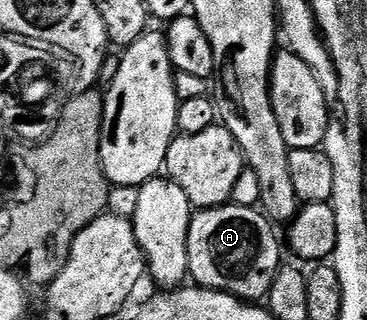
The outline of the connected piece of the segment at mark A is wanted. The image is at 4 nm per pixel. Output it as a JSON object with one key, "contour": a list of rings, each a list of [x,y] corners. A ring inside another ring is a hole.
{"contour":[[[231,202],[218,206],[217,208],[202,208],[193,211],[192,221],[190,222],[190,232],[188,234],[188,274],[189,277],[201,288],[212,288],[215,292],[229,292],[231,296],[237,296],[239,300],[245,302],[260,302],[265,299],[272,285],[272,279],[276,273],[276,269],[281,267],[280,260],[280,244],[282,248],[282,240],[276,237],[277,229],[271,220],[264,215],[263,211],[256,208],[247,208],[246,206],[238,206]]]}

